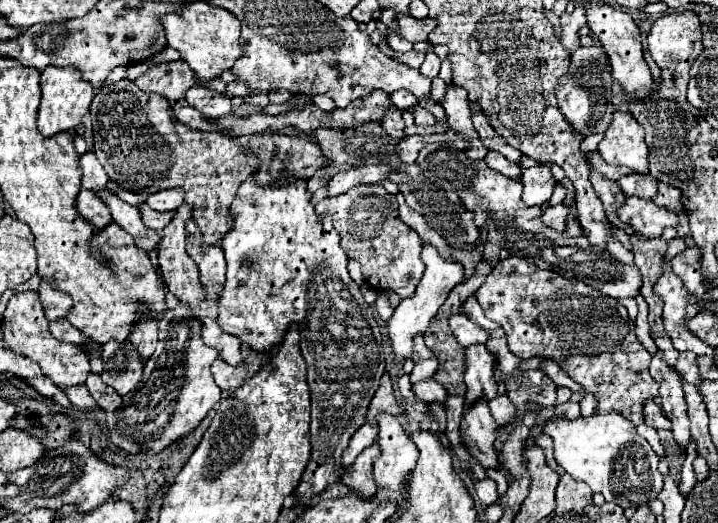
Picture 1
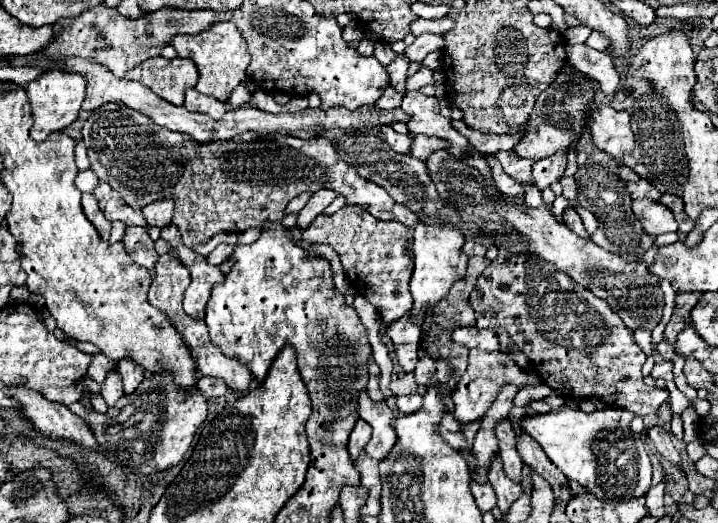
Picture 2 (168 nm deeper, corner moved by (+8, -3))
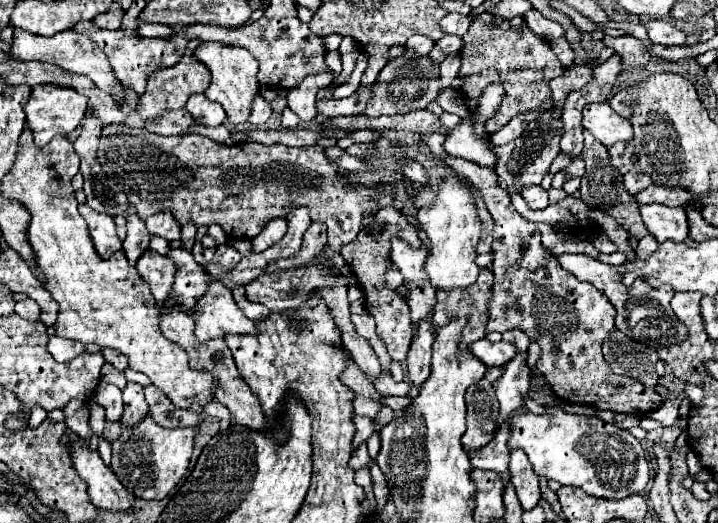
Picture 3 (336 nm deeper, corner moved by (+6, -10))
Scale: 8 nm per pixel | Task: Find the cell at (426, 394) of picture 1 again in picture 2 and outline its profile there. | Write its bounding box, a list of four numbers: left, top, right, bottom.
[389,374,417,396]

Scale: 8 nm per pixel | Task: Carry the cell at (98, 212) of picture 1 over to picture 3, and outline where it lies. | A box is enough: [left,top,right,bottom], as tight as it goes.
[79,203,121,259]

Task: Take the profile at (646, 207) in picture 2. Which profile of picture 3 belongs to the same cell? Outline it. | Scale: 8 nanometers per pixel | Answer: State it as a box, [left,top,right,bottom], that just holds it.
[639,205,689,243]

